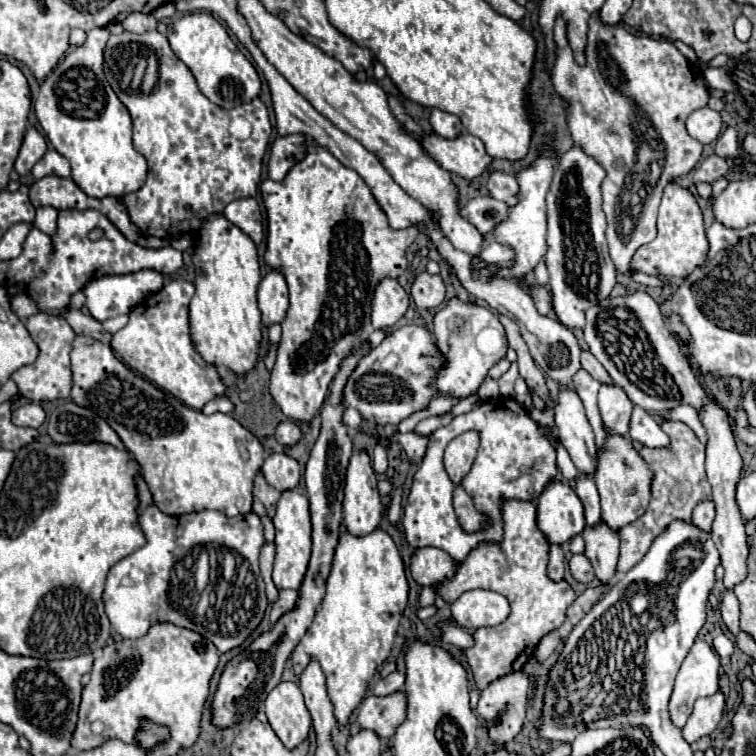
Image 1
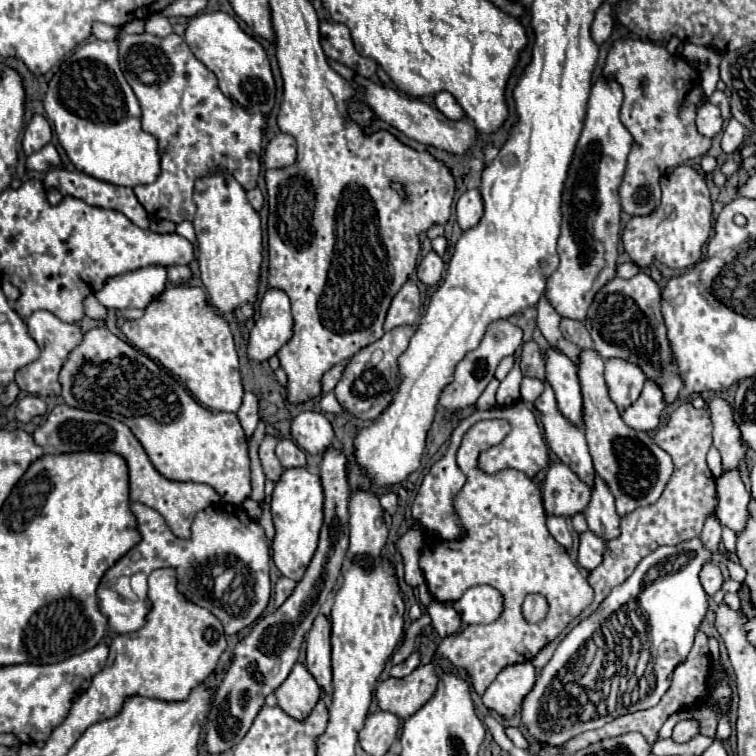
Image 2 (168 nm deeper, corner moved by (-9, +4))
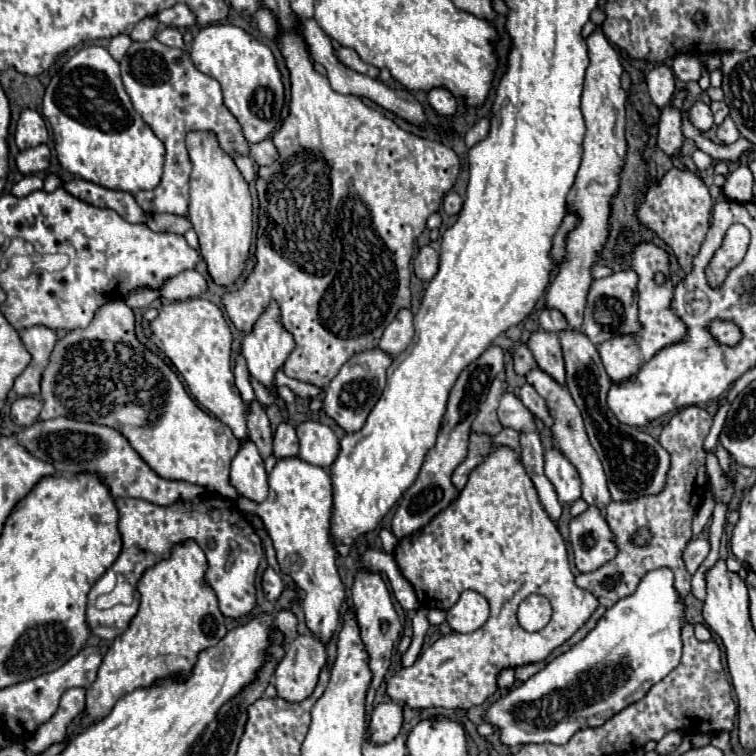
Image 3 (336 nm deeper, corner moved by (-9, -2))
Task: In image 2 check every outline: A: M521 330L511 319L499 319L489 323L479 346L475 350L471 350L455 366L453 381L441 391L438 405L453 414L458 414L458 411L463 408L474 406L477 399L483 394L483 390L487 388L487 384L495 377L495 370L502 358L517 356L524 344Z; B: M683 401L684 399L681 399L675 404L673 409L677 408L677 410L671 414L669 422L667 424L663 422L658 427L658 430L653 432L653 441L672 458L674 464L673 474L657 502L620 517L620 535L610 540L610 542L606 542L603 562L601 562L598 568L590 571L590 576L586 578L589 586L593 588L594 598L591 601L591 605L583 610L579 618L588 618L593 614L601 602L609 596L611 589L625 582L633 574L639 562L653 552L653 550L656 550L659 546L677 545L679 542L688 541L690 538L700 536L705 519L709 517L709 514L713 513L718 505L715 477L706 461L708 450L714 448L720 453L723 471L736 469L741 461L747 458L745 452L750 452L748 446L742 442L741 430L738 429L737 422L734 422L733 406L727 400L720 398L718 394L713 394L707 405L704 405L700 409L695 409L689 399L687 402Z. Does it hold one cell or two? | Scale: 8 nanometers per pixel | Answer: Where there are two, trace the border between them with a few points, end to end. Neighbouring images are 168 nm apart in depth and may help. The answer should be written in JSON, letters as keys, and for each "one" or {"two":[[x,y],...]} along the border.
{"A":"one","B":{"two":[[704,407],[708,422],[711,425],[711,445],[713,447]]}}

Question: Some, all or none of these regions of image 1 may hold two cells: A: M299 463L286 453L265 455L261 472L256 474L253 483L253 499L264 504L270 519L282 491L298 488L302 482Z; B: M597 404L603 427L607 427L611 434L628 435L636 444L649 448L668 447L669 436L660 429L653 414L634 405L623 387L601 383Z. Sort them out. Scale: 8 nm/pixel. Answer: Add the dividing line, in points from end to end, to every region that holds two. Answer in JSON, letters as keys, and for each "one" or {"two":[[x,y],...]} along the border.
{"A":{"two":[[261,470],[266,480],[281,492]]},"B":{"two":[[635,405],[628,419],[627,434]]}}

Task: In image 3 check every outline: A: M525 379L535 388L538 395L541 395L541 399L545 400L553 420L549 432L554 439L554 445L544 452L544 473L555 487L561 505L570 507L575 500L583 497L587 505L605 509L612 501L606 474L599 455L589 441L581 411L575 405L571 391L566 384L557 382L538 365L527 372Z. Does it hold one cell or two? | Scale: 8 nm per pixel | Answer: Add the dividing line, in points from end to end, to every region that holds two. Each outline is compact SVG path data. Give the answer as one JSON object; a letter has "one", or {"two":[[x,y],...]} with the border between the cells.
{"A":{"two":[[554,445],[576,469],[580,480],[582,496]]}}

